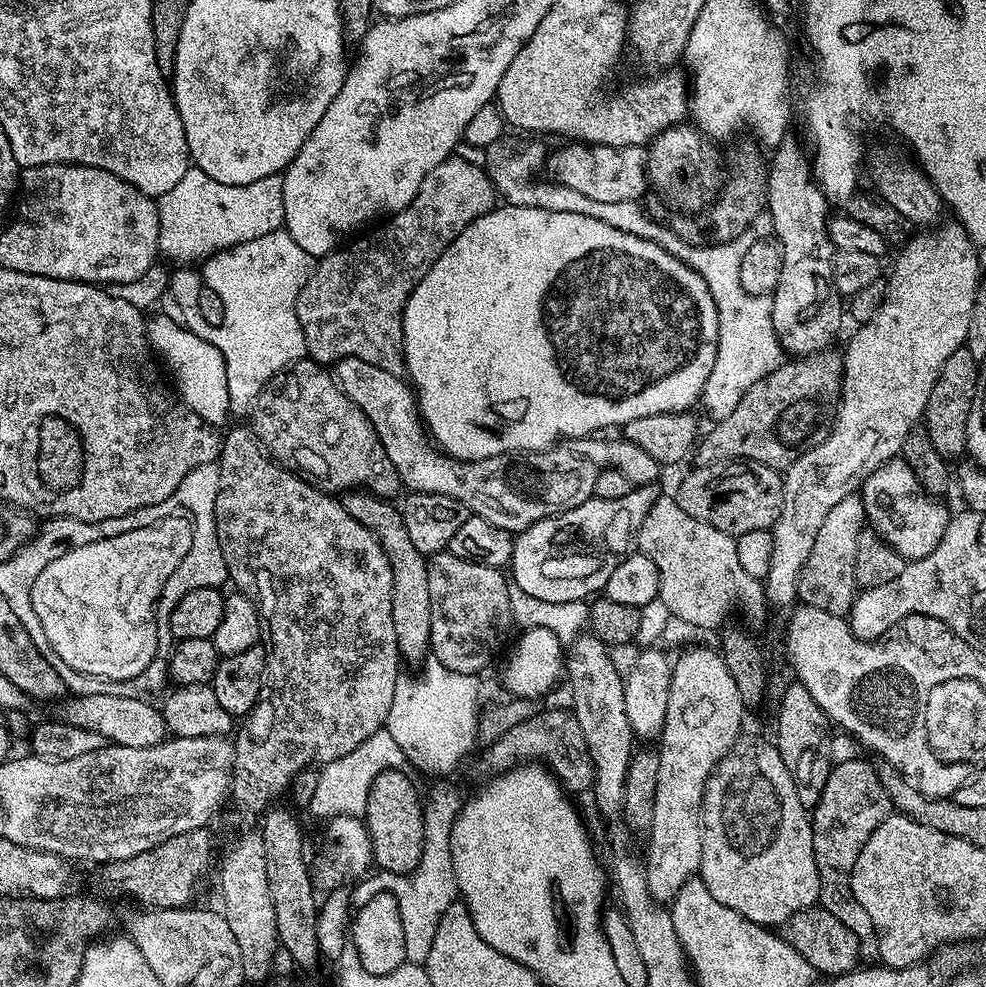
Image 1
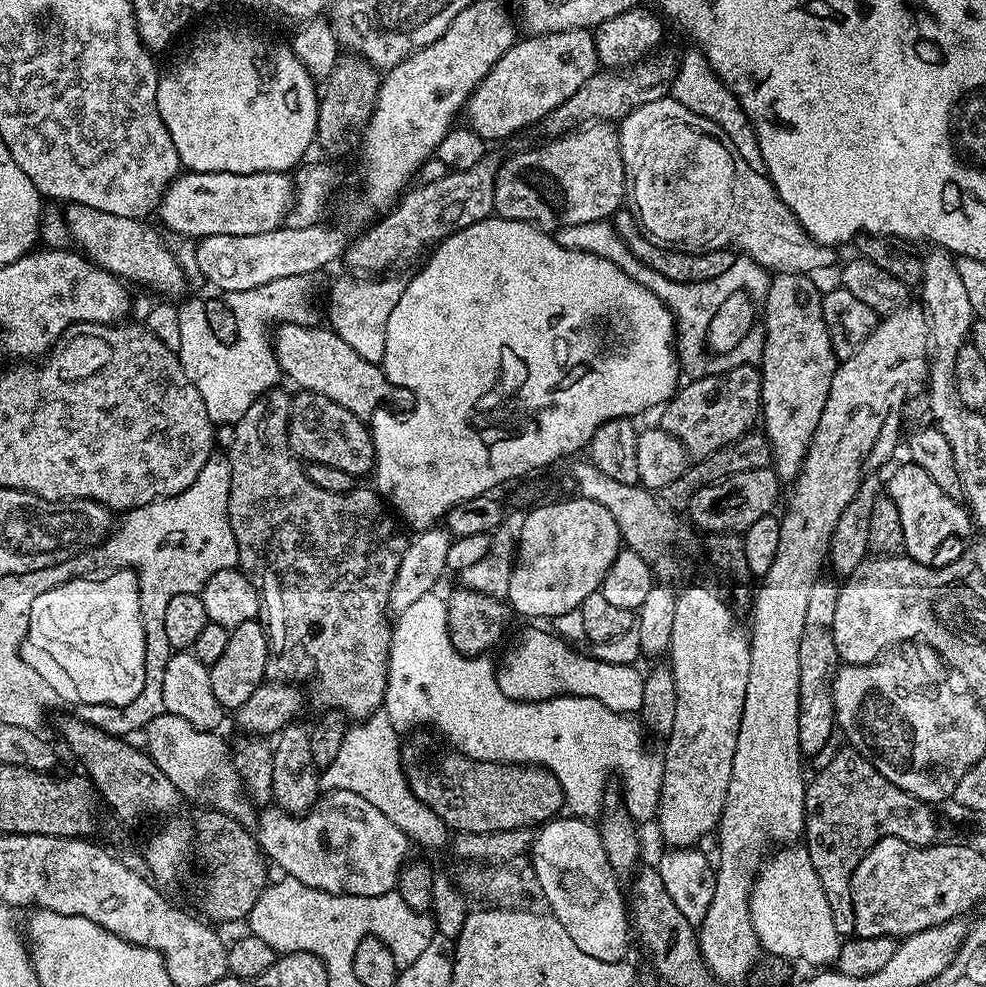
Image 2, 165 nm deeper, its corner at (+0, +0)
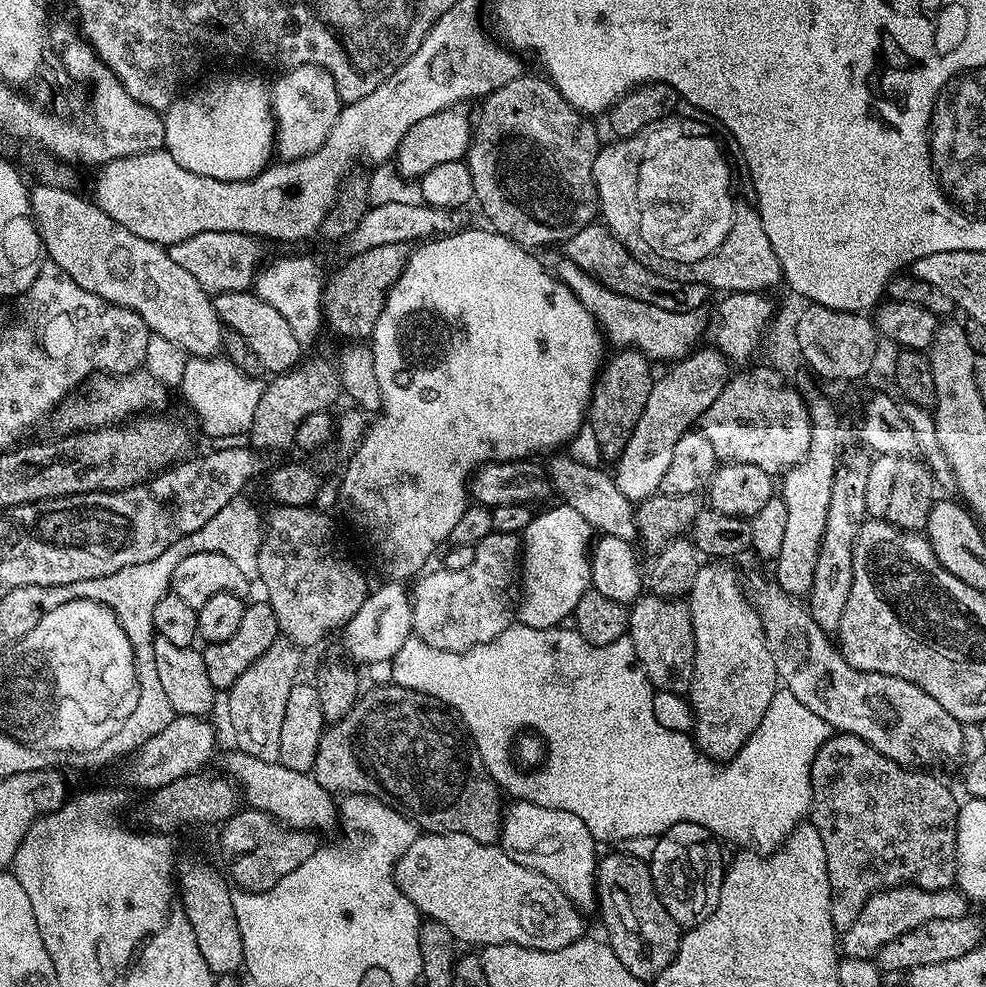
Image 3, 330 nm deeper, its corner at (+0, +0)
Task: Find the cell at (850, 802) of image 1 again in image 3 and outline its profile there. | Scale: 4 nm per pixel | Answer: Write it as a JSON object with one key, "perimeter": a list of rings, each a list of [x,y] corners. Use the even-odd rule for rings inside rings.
{"perimeter":[[[833,734],[812,762],[810,823],[818,830],[826,850],[832,905],[830,918],[837,933],[854,926],[854,918],[876,892],[914,882],[915,887],[937,892],[956,883],[956,823],[960,804],[936,776],[893,763],[857,736]]]}

